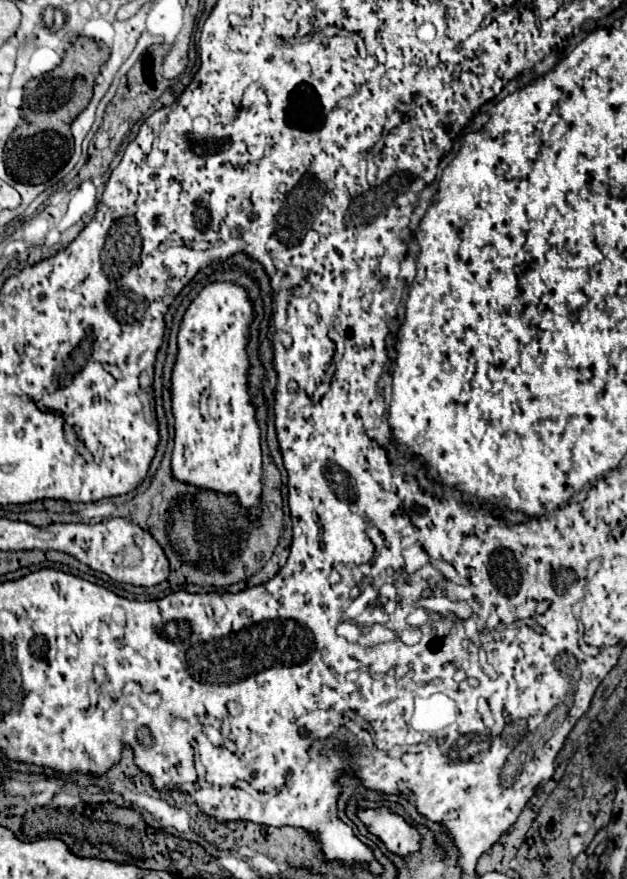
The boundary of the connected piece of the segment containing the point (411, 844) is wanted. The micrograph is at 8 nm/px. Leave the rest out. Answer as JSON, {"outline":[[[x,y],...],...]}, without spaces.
{"outline":[[[388,806],[358,808],[356,814],[360,822],[364,822],[368,832],[380,838],[392,854],[406,858],[422,848],[422,836],[418,828],[406,822],[400,814],[392,812]]]}

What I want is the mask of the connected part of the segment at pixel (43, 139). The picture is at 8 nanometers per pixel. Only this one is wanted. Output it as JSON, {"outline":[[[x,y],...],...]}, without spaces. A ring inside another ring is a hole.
{"outline":[[[82,36],[64,54],[60,66],[56,66],[52,72],[46,72],[40,78],[32,78],[26,82],[22,102],[22,114],[26,126],[18,126],[16,132],[12,132],[4,150],[6,172],[14,180],[12,186],[22,196],[22,204],[16,210],[4,210],[2,224],[4,220],[16,218],[40,192],[58,184],[74,168],[76,158],[72,158],[74,140],[70,124],[88,106],[92,98],[94,78],[109,56],[110,48],[104,42]]]}

